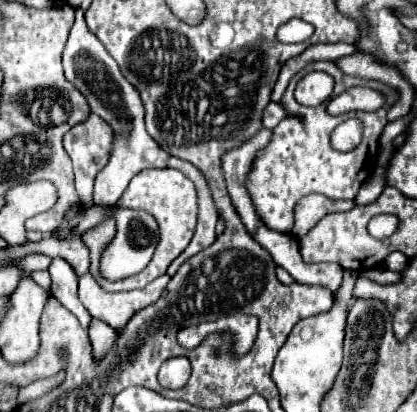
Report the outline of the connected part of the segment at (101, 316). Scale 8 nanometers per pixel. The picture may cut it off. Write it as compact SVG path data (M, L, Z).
M91 272L83 274L79 280L79 300L89 310L89 314L113 330L123 332L127 322L149 304L157 302L169 284L169 276L159 276L143 290L129 290L129 292L107 292L103 290Z

